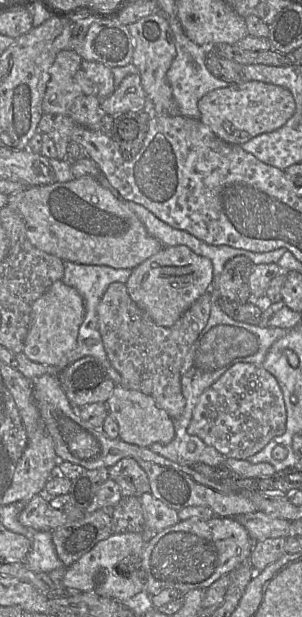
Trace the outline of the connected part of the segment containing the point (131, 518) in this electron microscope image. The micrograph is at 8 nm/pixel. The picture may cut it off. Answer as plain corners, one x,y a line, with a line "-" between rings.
123,497
112,509
113,533
141,533
144,531
144,514
140,499

